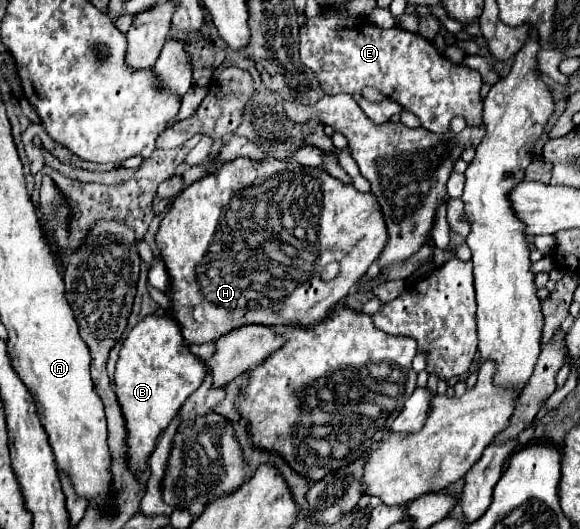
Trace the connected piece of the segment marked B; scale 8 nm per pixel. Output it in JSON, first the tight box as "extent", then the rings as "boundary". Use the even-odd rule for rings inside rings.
{"extent":[113,315,207,475],"boundary":[[[149,315],[131,329],[119,353],[113,377],[113,391],[119,399],[121,413],[127,425],[129,467],[135,475],[147,469],[149,457],[157,447],[157,437],[173,421],[185,399],[195,389],[199,389],[205,373],[207,369],[203,361],[189,353],[179,325],[169,315]]]}

